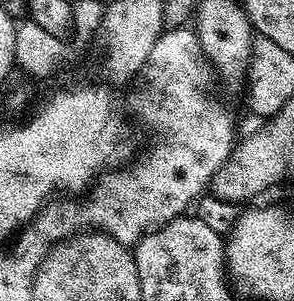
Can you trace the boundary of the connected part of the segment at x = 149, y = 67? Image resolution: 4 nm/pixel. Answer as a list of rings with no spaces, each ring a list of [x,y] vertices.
[[[192,27],[169,28],[163,32],[156,44],[153,44],[153,49],[140,70],[141,82],[135,100],[138,112],[149,118],[150,126],[157,128],[163,136],[161,144],[146,156],[145,162],[135,165],[129,174],[114,173],[117,175],[109,179],[97,195],[88,201],[79,200],[79,226],[87,224],[89,231],[103,233],[129,248],[147,233],[163,227],[165,223],[172,222],[188,211],[187,206],[206,185],[208,187],[214,181],[216,172],[234,150],[237,140],[235,114],[221,100],[216,74],[216,67],[204,56],[199,37]]]

